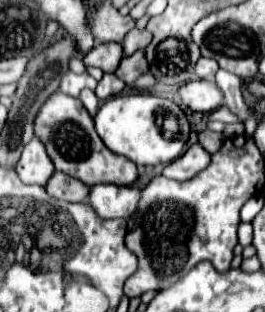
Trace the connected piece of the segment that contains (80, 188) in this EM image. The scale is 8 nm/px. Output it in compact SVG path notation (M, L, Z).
M56 171L50 177L50 181L46 185L46 191L56 199L70 201L70 203L80 203L80 201L88 199L90 187L84 185L82 181L74 179L74 177L70 177L70 175L62 175L60 171Z

